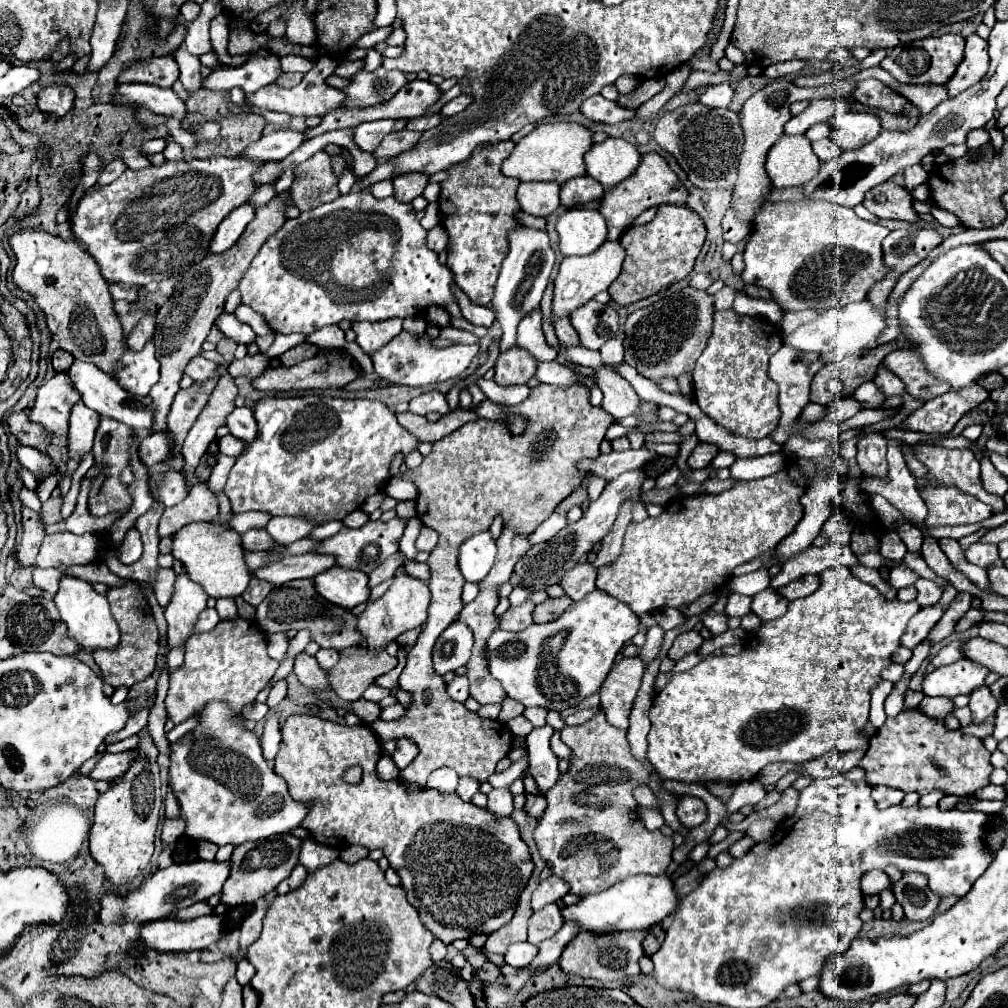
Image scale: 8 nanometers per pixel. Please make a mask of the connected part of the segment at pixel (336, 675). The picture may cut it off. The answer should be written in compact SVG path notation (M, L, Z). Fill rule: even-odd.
M350 646L340 650L340 660L328 670L332 690L342 700L358 700L364 688L378 676L394 668L394 658L388 652L370 656L366 648Z

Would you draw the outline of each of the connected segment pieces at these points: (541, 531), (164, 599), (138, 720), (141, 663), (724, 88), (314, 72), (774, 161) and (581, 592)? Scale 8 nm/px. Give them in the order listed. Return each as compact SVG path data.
M554 510L554 512L536 528L536 532L532 534L530 540L532 540L532 544L546 542L546 540L550 540L552 536L556 536L564 526L566 526L566 514Z
M158 570L158 580L156 580L156 586L154 586L154 594L156 594L156 600L160 602L160 606L164 608L168 604L168 600L172 598L172 588L174 588L174 582L176 582L176 574L174 570Z
M140 708L140 712L132 712L132 716L128 718L128 724L120 732L116 732L112 736L106 736L104 744L114 744L114 742L120 742L120 740L130 738L136 732L140 732L148 722L148 714L150 714L150 708Z
M126 582L124 586L112 586L106 592L106 598L110 602L112 614L120 626L120 644L112 650L100 650L96 648L92 652L94 662L100 666L104 674L104 682L112 684L114 688L130 688L132 684L146 680L154 668L156 668L156 654L158 654L158 628L150 610L148 600L144 598L144 592L138 588L136 582Z
M716 84L716 86L708 86L706 92L698 98L698 102L710 108L728 108L728 104L732 102L732 96L734 96L734 90L728 84Z
M322 55L316 61L316 66L304 74L304 78L298 86L294 86L294 88L280 88L278 84L264 86L264 88L256 90L254 94L248 94L246 104L256 106L256 108L274 110L274 112L286 112L290 116L324 116L336 108L342 108L342 104L344 104L344 94L338 88L326 86L326 78L334 73L337 66L338 63L334 62L332 58Z
M782 136L768 152L766 174L772 188L804 186L816 176L820 166L818 156L812 152L806 136Z
M588 562L578 564L576 568L568 570L562 578L562 588L573 601L581 600L586 594L596 590L596 568Z

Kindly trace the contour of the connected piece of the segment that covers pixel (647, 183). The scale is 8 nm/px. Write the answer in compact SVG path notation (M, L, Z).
M650 152L640 158L636 174L632 174L630 180L624 180L624 184L618 184L616 188L610 188L604 192L604 196L600 198L598 210L606 220L608 240L618 240L624 234L624 230L634 222L634 218L640 216L646 208L660 206L660 204L684 204L686 198L688 194L684 186L680 184L678 176L668 168L666 160L656 152Z

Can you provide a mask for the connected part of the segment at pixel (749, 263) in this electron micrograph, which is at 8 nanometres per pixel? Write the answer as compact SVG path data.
M810 200L810 202L766 202L752 220L752 236L744 248L744 264L746 270L742 272L742 280L748 284L756 284L760 288L770 290L772 298L780 304L780 308L784 312L800 312L800 310L830 310L830 308L840 308L846 306L850 302L856 300L866 300L868 298L868 288L872 288L872 284L876 284L876 280L880 280L880 276L884 276L884 256L882 256L882 240L884 236L888 236L888 228L862 220L854 214L852 208L844 208L840 204L828 204L826 200Z

